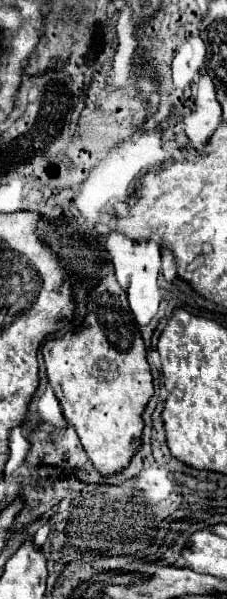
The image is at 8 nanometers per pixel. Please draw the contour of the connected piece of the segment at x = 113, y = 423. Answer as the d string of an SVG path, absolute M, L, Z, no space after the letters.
M109 286L91 288L87 304L89 314L77 332L67 332L61 338L47 340L41 348L47 366L47 378L61 404L63 416L75 428L83 444L83 450L93 462L95 470L105 478L121 474L123 468L129 466L137 448L141 446L141 434L145 426L141 416L153 396L153 378L145 358L145 344L139 334L139 328L135 326L133 314L127 306L127 298L121 292L119 294L107 292L107 288Z

